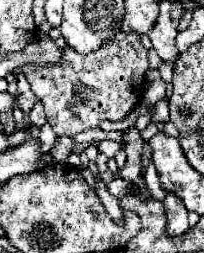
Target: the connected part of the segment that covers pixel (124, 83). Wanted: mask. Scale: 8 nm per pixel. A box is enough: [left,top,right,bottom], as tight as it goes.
[22,32,148,136]

